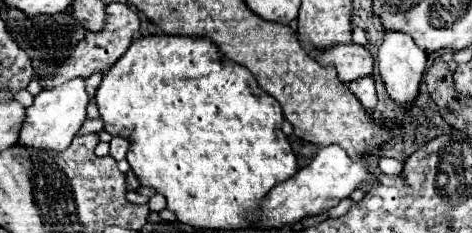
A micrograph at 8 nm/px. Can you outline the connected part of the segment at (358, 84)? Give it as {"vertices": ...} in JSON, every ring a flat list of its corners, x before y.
{"vertices":[[365,76,365,78,359,78,359,80,353,80,351,84,347,84,349,90,359,98,359,102,367,108,367,110,375,110,377,106,377,94,375,94,375,82,371,76]]}

